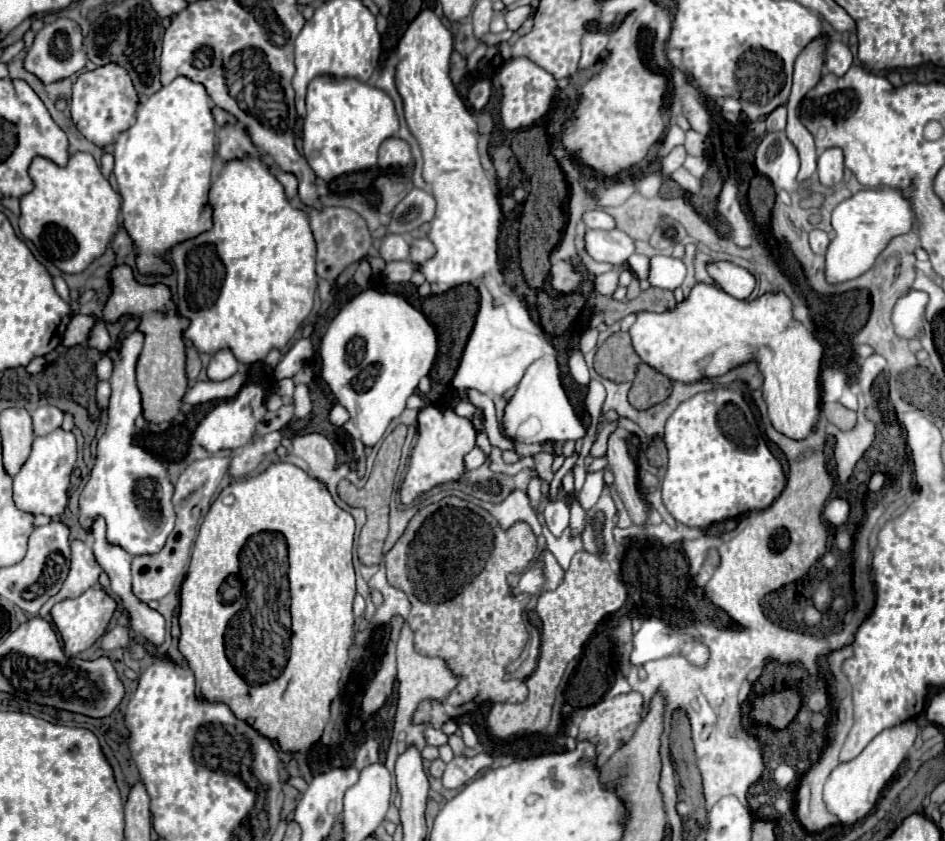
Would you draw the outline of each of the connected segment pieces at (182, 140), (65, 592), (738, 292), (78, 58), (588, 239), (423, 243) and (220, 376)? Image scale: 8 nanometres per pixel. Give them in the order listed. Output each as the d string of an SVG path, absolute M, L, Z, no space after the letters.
M177 77L173 83L161 87L157 93L153 93L147 103L143 103L137 111L137 121L119 135L117 143L113 145L113 153L115 153L115 177L117 177L117 185L119 185L119 193L123 197L121 201L121 219L122 226L125 227L125 231L129 233L129 237L133 239L135 247L137 247L137 257L135 257L135 265L137 265L137 271L145 277L167 277L171 275L171 261L167 259L169 251L183 243L183 241L189 241L189 239L195 239L197 235L205 233L211 229L211 207L207 203L207 197L209 197L209 187L211 187L211 171L213 171L213 153L215 153L215 121L213 121L213 115L211 115L211 105L209 105L209 95L205 91L205 87L201 83L195 83L187 77Z
M71 541L71 569L69 575L61 587L61 591L57 595L53 595L49 599L49 603L45 603L39 611L39 615L43 619L47 619L51 615L51 609L55 603L65 601L65 599L75 599L79 595L83 595L89 587L97 585L97 579L101 575L101 567L95 561L95 555L89 547L89 543L83 541Z
M711 261L707 263L707 273L737 299L747 299L755 287L755 277L731 261Z
M57 19L53 23L47 23L35 35L35 41L25 55L25 69L33 73L45 85L57 83L61 79L71 77L73 73L83 71L85 63L87 63L87 55L83 51L83 35L81 35L79 25L71 19Z
M587 229L583 235L583 249L593 261L603 261L609 265L625 265L629 255L633 255L633 241L619 229L595 231Z
M427 237L411 239L409 245L411 245L409 259L411 259L411 263L415 263L415 265L423 265L425 261L429 261L429 259L435 255L435 247L433 247L433 243L431 243Z
M223 349L213 355L209 367L207 367L207 377L211 381L225 381L233 377L239 371L239 361L233 357L229 349Z

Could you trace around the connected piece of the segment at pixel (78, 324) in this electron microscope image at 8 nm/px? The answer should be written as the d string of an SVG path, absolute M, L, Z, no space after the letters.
M73 315L71 323L69 323L67 331L65 331L65 337L63 337L63 345L65 347L73 347L73 345L79 345L79 343L85 343L87 341L87 333L93 327L93 323L95 323L93 317Z

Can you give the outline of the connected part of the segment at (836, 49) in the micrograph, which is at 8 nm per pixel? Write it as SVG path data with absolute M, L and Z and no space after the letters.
M830 39L825 52L826 70L840 77L848 71L851 63L853 63L853 55L851 55L848 45Z

